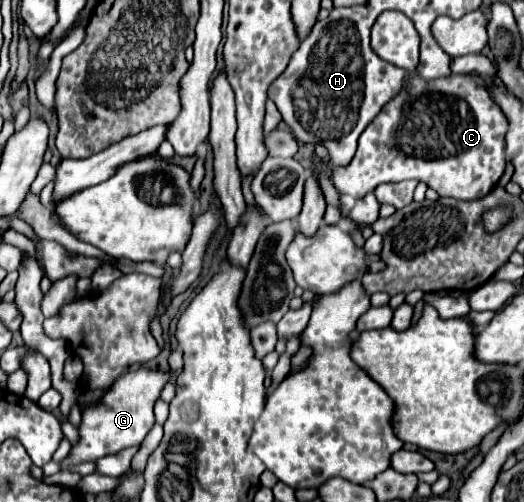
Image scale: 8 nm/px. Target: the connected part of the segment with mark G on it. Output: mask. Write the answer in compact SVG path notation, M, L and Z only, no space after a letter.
M138 368L136 372L126 372L124 376L120 376L116 384L112 384L112 388L100 398L100 402L88 406L82 412L82 422L78 426L78 442L60 462L60 470L68 470L70 466L82 462L96 462L106 454L116 454L128 446L138 446L154 426L152 406L160 398L160 390L166 382L166 372L148 368Z

